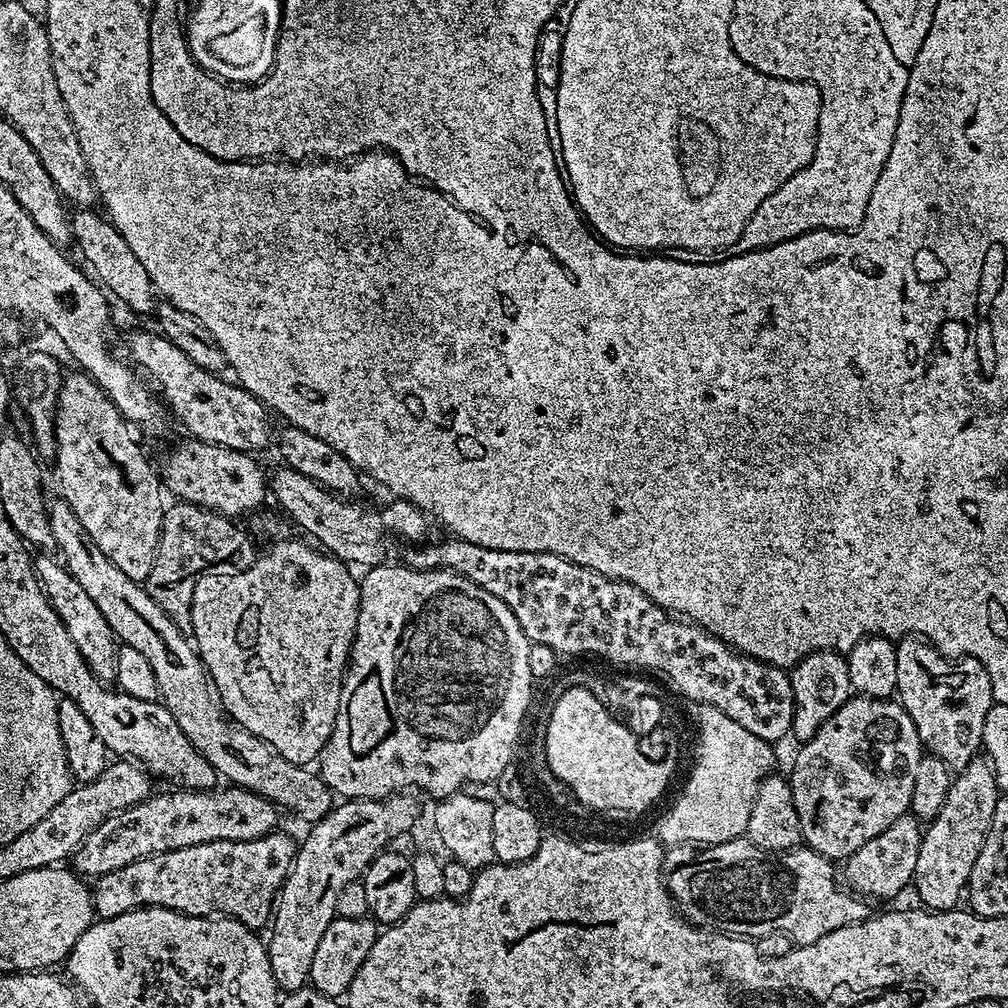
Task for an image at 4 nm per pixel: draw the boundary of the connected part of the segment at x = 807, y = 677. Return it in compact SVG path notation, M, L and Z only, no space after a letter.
M811 652L797 662L790 675L794 694L791 739L796 739L796 742L812 740L814 734L822 730L822 724L853 695L848 661L839 652Z

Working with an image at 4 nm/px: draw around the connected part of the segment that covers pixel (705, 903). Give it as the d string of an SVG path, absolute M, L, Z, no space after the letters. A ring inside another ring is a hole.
M737 838L721 844L709 844L693 852L696 853L685 864L667 873L666 883L677 909L695 927L745 938L786 932L792 941L803 946L816 944L818 938L842 926L860 924L869 919L870 912L864 905L867 903L842 887L837 869L836 872L832 869L835 868L833 861L807 846L793 848L787 855L773 854L759 849L747 838Z

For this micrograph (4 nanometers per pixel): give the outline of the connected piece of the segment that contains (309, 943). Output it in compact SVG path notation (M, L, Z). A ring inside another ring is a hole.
M412 794L388 796L385 800L350 800L337 803L332 811L315 821L305 838L299 845L296 861L292 863L284 885L280 888L278 899L274 905L274 915L270 920L272 941L267 941L270 970L274 974L274 982L281 993L297 992L309 983L310 966L314 966L314 954L318 950L318 942L322 942L322 934L326 934L326 926L337 919L336 903L338 894L342 894L342 886L360 880L371 866L376 856L389 847L391 840L399 838L416 824L420 816L420 804Z

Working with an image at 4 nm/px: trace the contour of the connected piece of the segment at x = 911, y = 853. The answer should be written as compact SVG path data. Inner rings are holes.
M905 814L900 816L889 828L882 830L882 834L878 834L878 838L870 838L870 842L866 842L866 846L862 846L852 856L849 856L842 868L842 876L846 881L847 887L851 889L857 897L869 898L873 896L876 900L892 900L904 887L913 883L912 875L914 874L914 866L918 866L918 850L920 849L920 837L922 835L921 823L914 819L911 815Z

